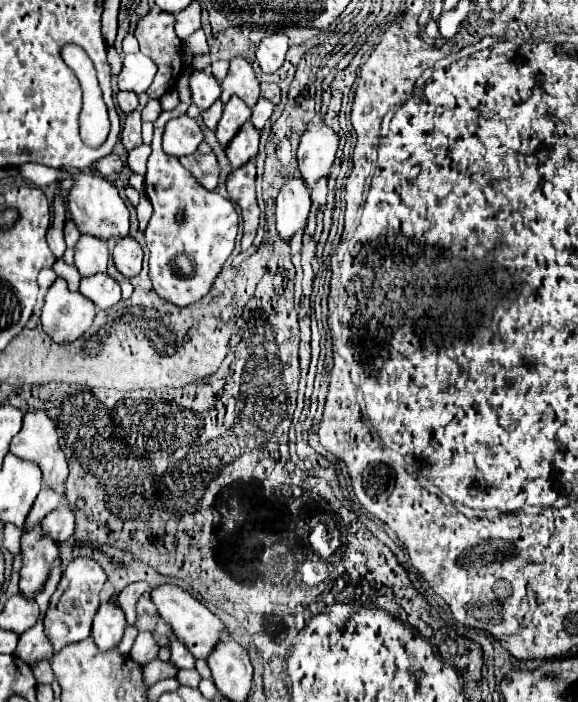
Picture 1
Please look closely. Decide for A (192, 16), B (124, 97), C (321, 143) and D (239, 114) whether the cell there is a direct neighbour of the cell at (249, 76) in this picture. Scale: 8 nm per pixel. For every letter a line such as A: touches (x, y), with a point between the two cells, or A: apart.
A: apart
B: apart
C: apart
D: touches (241, 100)

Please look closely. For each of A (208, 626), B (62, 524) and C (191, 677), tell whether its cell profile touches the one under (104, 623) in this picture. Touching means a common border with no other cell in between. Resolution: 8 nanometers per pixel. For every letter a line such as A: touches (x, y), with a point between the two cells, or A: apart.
A: apart
B: apart
C: apart

